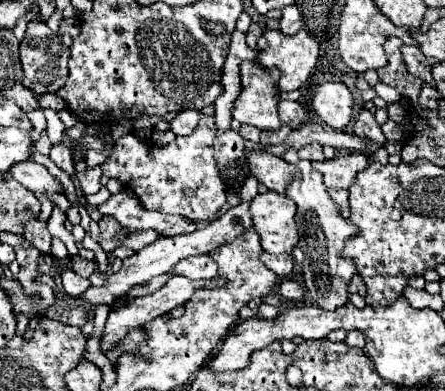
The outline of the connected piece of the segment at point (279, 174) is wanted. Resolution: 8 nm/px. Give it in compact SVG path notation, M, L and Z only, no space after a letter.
M249 154L247 162L249 162L251 176L255 176L259 182L263 182L269 190L277 194L285 194L297 170L295 166L287 164L285 160L273 154Z

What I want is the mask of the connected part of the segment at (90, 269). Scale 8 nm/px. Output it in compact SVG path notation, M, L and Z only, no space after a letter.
M73 256L73 258L71 258L71 268L73 268L79 276L89 278L89 276L95 272L97 264L95 264L93 260L85 260L85 258L81 258L81 256Z

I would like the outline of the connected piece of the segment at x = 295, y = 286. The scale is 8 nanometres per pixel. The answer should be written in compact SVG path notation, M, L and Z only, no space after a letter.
M283 278L281 284L279 284L279 294L281 294L285 300L293 300L293 302L297 302L297 300L303 298L305 288L303 288L299 282L291 280L291 278Z

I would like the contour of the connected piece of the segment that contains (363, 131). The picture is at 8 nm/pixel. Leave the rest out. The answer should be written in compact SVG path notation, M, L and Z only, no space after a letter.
M361 110L355 124L353 124L353 134L359 134L361 138L367 138L371 142L371 150L367 150L365 154L371 156L373 152L377 152L379 148L383 148L385 136L381 132L381 126L375 122L373 114L369 110Z

